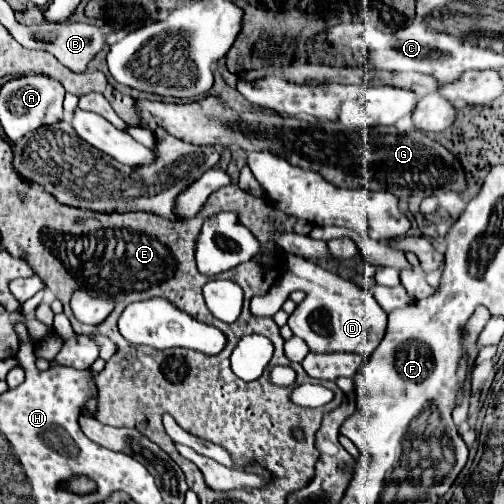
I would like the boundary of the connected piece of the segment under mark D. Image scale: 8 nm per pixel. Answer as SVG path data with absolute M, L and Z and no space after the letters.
M286 254L286 268L318 268L318 280L306 284L306 298L288 318L294 336L302 338L312 352L356 352L362 358L368 358L386 332L386 312L378 306L370 290L358 288L356 284L294 254Z

